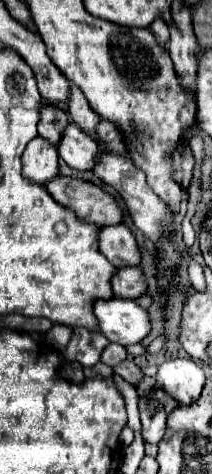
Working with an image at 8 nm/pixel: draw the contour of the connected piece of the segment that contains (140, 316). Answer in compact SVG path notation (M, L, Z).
M95 300L93 312L99 320L99 332L107 336L109 342L127 346L141 342L149 334L147 310L135 300Z

